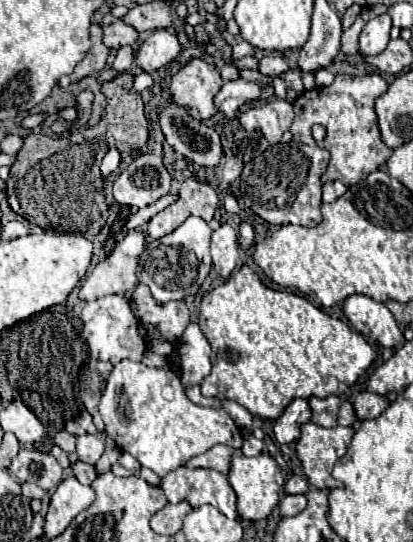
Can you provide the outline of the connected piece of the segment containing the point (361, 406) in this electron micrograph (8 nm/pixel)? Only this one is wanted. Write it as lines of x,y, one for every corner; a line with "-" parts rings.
362,391
354,399
354,409
356,409
360,419
374,419
374,417
378,417
388,405
390,405
390,401
388,401
386,395
378,395
378,393
370,393
370,391

